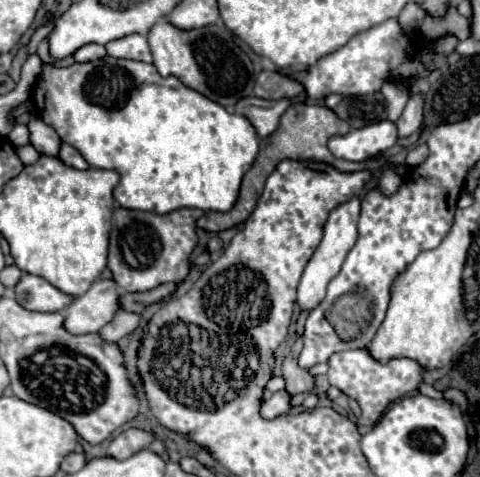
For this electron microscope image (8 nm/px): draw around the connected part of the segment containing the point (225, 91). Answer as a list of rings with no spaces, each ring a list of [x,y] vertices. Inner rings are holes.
[[[161,19],[151,27],[147,39],[153,53],[153,65],[163,77],[173,75],[189,89],[203,93],[219,105],[235,105],[239,99],[253,93],[253,69],[247,67],[245,57],[235,45],[231,33],[219,29],[217,25],[181,31],[167,23],[167,19]]]

